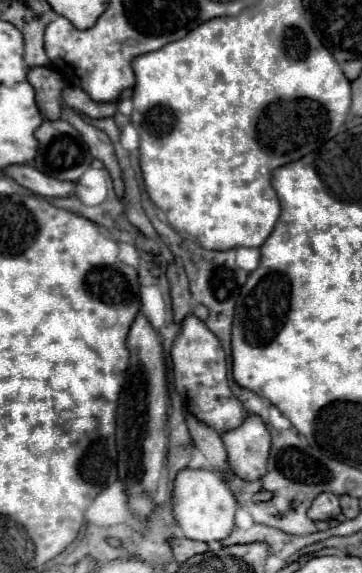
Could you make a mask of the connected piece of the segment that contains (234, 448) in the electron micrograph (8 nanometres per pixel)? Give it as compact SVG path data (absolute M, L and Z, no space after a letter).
M248 415L238 429L224 433L222 441L224 441L226 451L228 451L230 469L238 477L244 477L244 481L258 481L264 477L264 473L268 471L266 465L268 465L268 455L270 455L270 433L260 417Z

